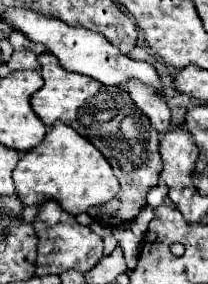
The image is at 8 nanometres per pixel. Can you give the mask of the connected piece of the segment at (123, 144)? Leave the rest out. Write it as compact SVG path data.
M52 53L40 55L42 63L42 77L44 87L32 95L32 109L40 117L40 121L48 127L52 127L54 121L62 121L76 129L84 139L88 139L112 165L114 175L120 181L118 195L94 209L88 209L88 215L96 221L102 221L110 227L118 227L124 223L130 223L140 209L146 205L146 193L150 187L156 187L160 183L160 171L162 171L162 159L158 153L158 131L152 131L152 125L140 109L136 111L136 105L130 101L130 97L118 87L118 97L112 93L104 93L106 89L92 77L70 73L62 69L62 65L56 61Z

